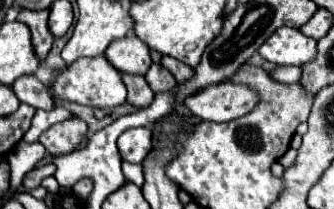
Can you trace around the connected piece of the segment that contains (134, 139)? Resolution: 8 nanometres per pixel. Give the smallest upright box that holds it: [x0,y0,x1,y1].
[117,128,151,164]

